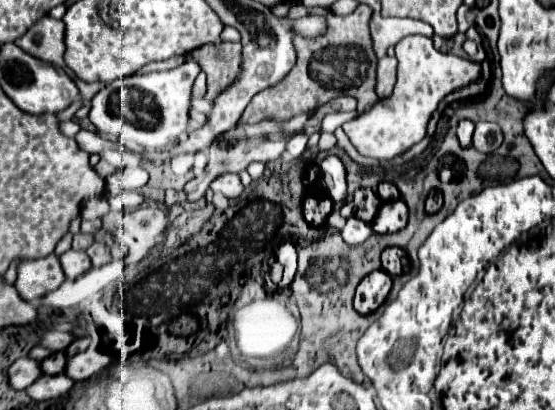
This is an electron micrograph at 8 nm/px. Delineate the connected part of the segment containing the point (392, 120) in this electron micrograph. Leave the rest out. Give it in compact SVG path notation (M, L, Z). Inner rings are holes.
M409 35L401 39L395 45L395 57L399 65L397 65L397 81L393 93L385 99L379 99L373 105L373 109L357 115L355 119L343 125L343 131L349 133L351 143L365 157L391 159L407 151L411 145L419 143L425 137L427 123L433 111L437 109L439 101L453 89L459 89L479 79L481 73L479 63L473 63L457 55L439 53L433 47L433 41L423 35Z

